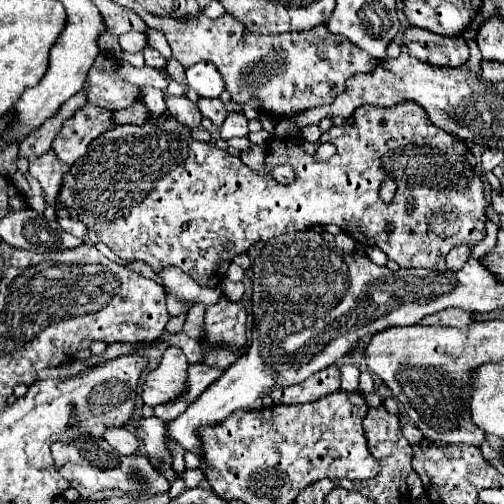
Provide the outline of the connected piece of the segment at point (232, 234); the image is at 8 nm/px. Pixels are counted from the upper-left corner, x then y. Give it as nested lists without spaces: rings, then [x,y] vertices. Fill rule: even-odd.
[[[398,102],[398,106],[392,106],[390,110],[382,110],[376,106],[360,106],[354,114],[352,114],[352,124],[342,124],[342,126],[332,126],[328,132],[324,132],[320,136],[320,140],[316,144],[308,144],[304,142],[300,136],[286,136],[286,138],[272,138],[270,146],[268,146],[268,154],[266,154],[266,172],[256,174],[250,168],[246,168],[240,158],[230,156],[228,152],[224,152],[220,148],[216,148],[212,142],[196,142],[190,138],[190,132],[178,124],[174,118],[170,116],[162,116],[162,118],[152,118],[146,126],[116,126],[108,132],[104,132],[100,138],[96,138],[90,146],[86,156],[82,156],[78,162],[74,162],[74,166],[70,168],[70,172],[64,176],[62,180],[62,190],[58,194],[58,200],[64,202],[70,208],[78,208],[78,220],[82,220],[90,232],[94,232],[98,236],[98,240],[102,240],[118,258],[126,258],[126,260],[134,260],[140,258],[144,262],[148,262],[154,272],[158,272],[164,266],[178,266],[182,268],[190,278],[194,278],[200,286],[218,286],[224,280],[226,274],[226,266],[232,262],[232,258],[240,252],[246,252],[250,248],[250,244],[258,242],[258,240],[270,240],[282,232],[288,230],[306,230],[312,226],[324,226],[324,224],[336,224],[340,226],[350,238],[354,238],[358,244],[364,246],[376,246],[380,248],[390,260],[394,260],[400,268],[430,268],[430,270],[446,270],[444,258],[446,254],[460,246],[460,244],[478,244],[484,238],[484,228],[486,228],[486,196],[484,196],[484,184],[480,180],[480,176],[476,174],[476,170],[468,164],[466,160],[466,152],[468,146],[466,142],[462,142],[460,138],[454,138],[452,134],[448,134],[446,130],[440,130],[438,126],[434,126],[430,122],[430,118],[426,118],[426,112],[422,110],[422,106],[418,106],[416,102]],[[330,142],[336,146],[336,154],[328,160],[328,162],[314,162],[314,152],[320,144]],[[280,164],[290,164],[294,168],[294,182],[290,184],[280,184],[272,178],[270,168],[274,170]],[[384,180],[394,180],[396,182],[396,194],[392,202],[384,202],[380,198],[380,184]],[[408,204],[412,204],[412,214],[408,214]]]

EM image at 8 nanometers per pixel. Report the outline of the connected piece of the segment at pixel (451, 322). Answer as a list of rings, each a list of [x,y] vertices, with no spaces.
[[[442,310],[436,314],[430,314],[428,318],[422,318],[424,326],[456,326],[456,328],[464,328],[468,324],[472,324],[472,312],[464,312],[464,310]]]

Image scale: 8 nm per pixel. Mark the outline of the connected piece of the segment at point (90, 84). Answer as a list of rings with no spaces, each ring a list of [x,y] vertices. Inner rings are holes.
[[[100,54],[94,62],[94,66],[88,72],[84,88],[88,90],[88,102],[98,104],[106,110],[122,110],[132,106],[138,96],[140,88],[132,86],[128,82],[122,82],[116,76],[116,58],[110,54]]]

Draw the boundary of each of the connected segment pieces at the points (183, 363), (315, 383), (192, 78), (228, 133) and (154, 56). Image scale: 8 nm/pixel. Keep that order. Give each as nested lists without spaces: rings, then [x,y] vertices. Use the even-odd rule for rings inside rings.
[[[168,346],[160,366],[146,374],[142,384],[142,400],[146,406],[158,406],[174,400],[186,386],[188,360],[178,346]]]
[[[328,366],[326,370],[312,374],[306,382],[298,386],[290,386],[286,390],[274,390],[270,398],[274,400],[274,404],[304,404],[338,390],[340,390],[340,370],[338,366]]]
[[[198,62],[186,70],[186,84],[202,98],[218,98],[224,90],[222,76],[210,62]]]
[[[232,112],[220,128],[220,138],[228,140],[234,136],[248,136],[248,120],[240,112]]]
[[[146,46],[146,48],[142,50],[142,54],[144,54],[144,60],[146,60],[148,66],[152,66],[152,68],[164,68],[164,66],[166,66],[166,62],[160,58],[158,50],[154,50],[152,46]]]

